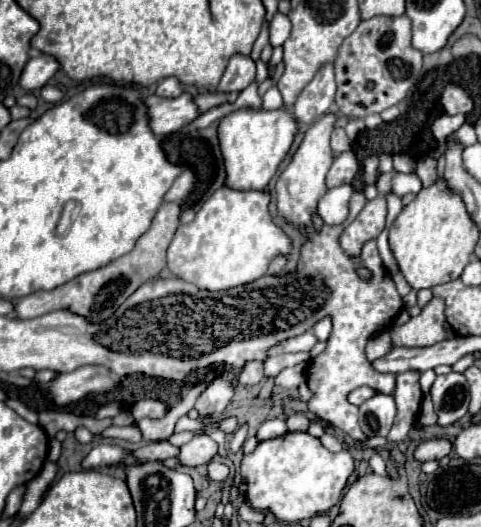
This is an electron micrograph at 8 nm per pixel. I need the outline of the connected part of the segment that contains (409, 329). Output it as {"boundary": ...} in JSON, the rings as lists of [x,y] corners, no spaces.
{"boundary":[[[432,297],[418,317],[412,317],[404,325],[392,327],[392,343],[398,347],[428,347],[448,337],[444,315],[444,301]]]}

